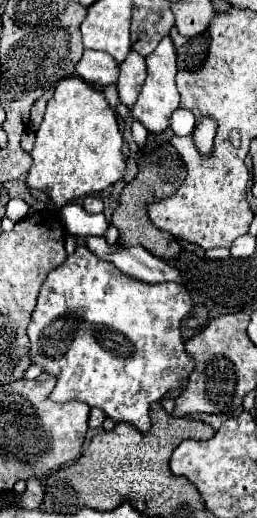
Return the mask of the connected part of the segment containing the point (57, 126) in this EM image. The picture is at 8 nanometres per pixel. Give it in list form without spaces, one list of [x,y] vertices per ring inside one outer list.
[[[66,77],[56,85],[56,91],[46,105],[44,121],[36,131],[32,153],[26,189],[46,193],[56,207],[64,207],[68,201],[90,193],[100,193],[120,181],[126,173],[122,135],[116,117],[102,97],[102,91],[86,85],[80,77]]]

